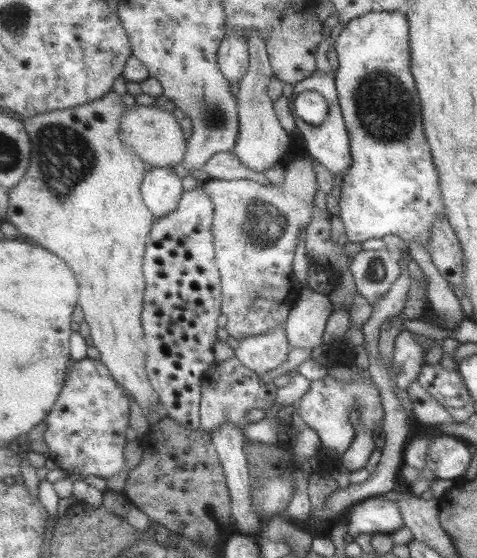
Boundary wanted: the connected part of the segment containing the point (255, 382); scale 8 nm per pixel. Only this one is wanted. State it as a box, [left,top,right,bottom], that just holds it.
[199,357,277,434]

